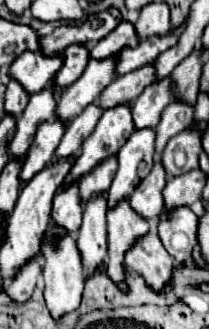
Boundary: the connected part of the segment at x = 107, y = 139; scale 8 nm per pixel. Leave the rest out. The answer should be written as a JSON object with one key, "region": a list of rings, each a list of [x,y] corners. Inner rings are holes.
{"region":[[[116,106],[106,110],[96,130],[84,140],[82,152],[74,160],[64,180],[64,188],[66,184],[70,184],[70,180],[80,180],[82,176],[86,176],[86,172],[90,172],[90,168],[98,164],[98,160],[116,156],[118,148],[122,148],[122,144],[130,138],[132,132],[134,132],[134,124],[130,116],[130,106]]]}

